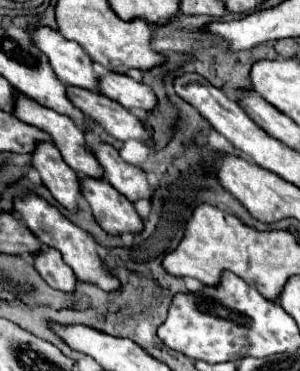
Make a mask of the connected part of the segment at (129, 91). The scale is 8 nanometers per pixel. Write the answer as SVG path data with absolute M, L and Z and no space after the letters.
M109 73L101 77L101 93L109 99L121 103L127 109L145 109L153 111L157 107L157 97L151 87L137 83L129 75Z

